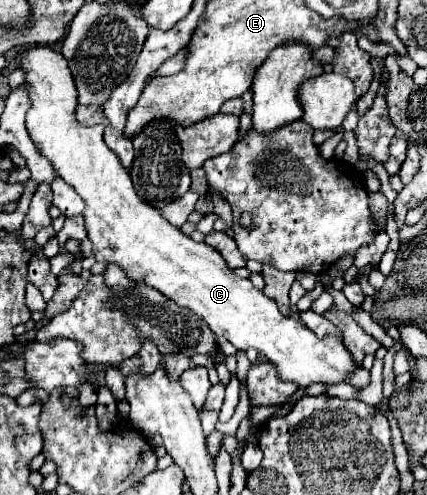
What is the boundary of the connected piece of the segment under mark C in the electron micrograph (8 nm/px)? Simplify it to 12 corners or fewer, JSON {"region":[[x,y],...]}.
{"region":[[58,51],[20,57],[36,149],[86,201],[96,261],[204,319],[278,379],[348,383],[342,339],[284,317],[138,199],[78,125]]}

